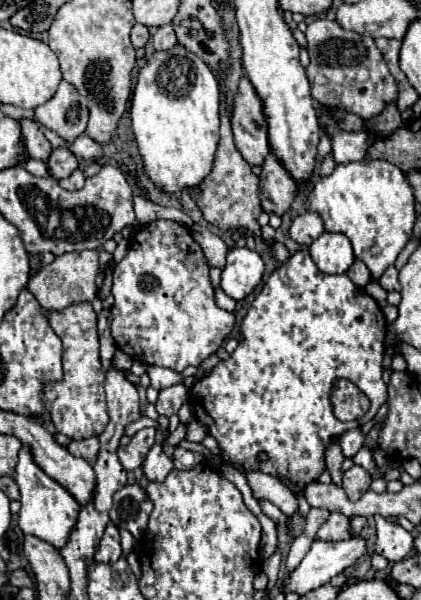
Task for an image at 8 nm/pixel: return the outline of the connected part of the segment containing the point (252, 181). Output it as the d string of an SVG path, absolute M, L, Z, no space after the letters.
M221 112L221 142L215 154L215 166L211 174L203 180L203 186L199 186L197 192L197 206L201 208L207 222L223 228L247 228L253 234L261 236L261 228L257 224L257 218L261 214L259 206L259 178L251 172L251 166L241 158L239 150L233 144L233 134L227 116Z

